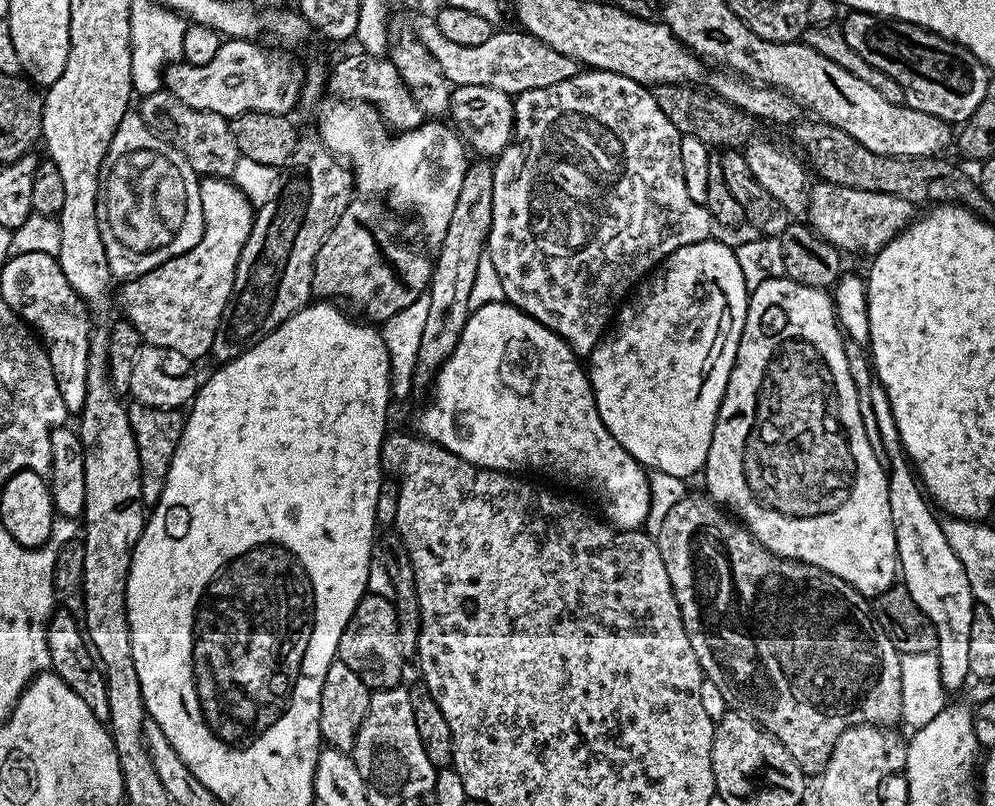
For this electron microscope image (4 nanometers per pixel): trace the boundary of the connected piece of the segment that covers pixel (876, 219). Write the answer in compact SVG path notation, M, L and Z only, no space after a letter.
M816 182L810 188L806 216L811 227L815 228L822 239L829 240L841 253L875 254L882 251L899 232L912 223L912 212L913 204L894 194L882 194L878 190L854 190L850 186Z

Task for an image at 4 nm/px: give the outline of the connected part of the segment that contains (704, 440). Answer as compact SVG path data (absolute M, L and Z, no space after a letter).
M709 238L702 242L694 242L690 246L682 246L678 251L673 252L667 260L663 261L662 266L657 267L635 289L634 295L619 309L614 323L607 329L606 335L596 345L596 349L590 353L590 359L587 361L586 371L588 379L592 381L594 398L598 406L598 414L610 430L610 434L619 442L629 454L645 469L652 472L661 472L678 477L679 480L687 481L688 476L692 476L703 469L710 442L714 434L714 422L718 418L720 403L726 390L726 382L730 378L730 370L734 366L734 358L738 354L738 342L742 338L742 330L746 322L748 313L748 297L750 289L746 278L742 278L742 266L738 266L738 258L731 247L727 248L722 241L717 238Z

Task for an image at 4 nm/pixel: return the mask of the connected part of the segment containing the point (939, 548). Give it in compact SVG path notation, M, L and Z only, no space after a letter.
M882 422L878 425L878 438L880 438L880 445L876 448L886 448L886 454L879 457L890 458L891 466L894 466L894 470L886 471L890 481L888 490L890 518L894 522L896 531L898 572L902 577L904 588L910 590L910 598L914 598L922 614L926 614L926 618L930 618L930 622L936 624L938 646L935 654L940 660L944 691L952 694L960 687L963 689L972 676L970 626L974 601L970 582L966 582L966 570L962 570L962 562L958 562L958 554L954 554L954 550L950 550L950 542L946 542L943 523L939 519L936 521L936 516L932 513L933 505L929 497L918 487L917 477L910 471L910 460L903 444L900 443L900 432L896 429L896 425Z

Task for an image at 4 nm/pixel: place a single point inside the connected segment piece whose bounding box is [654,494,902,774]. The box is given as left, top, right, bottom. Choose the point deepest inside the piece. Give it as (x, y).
(792, 646)

